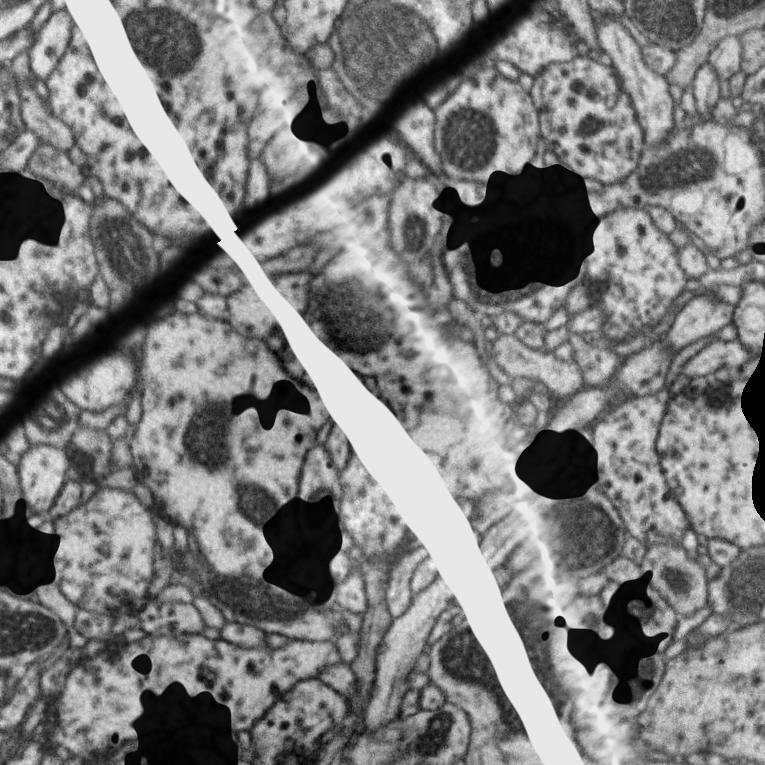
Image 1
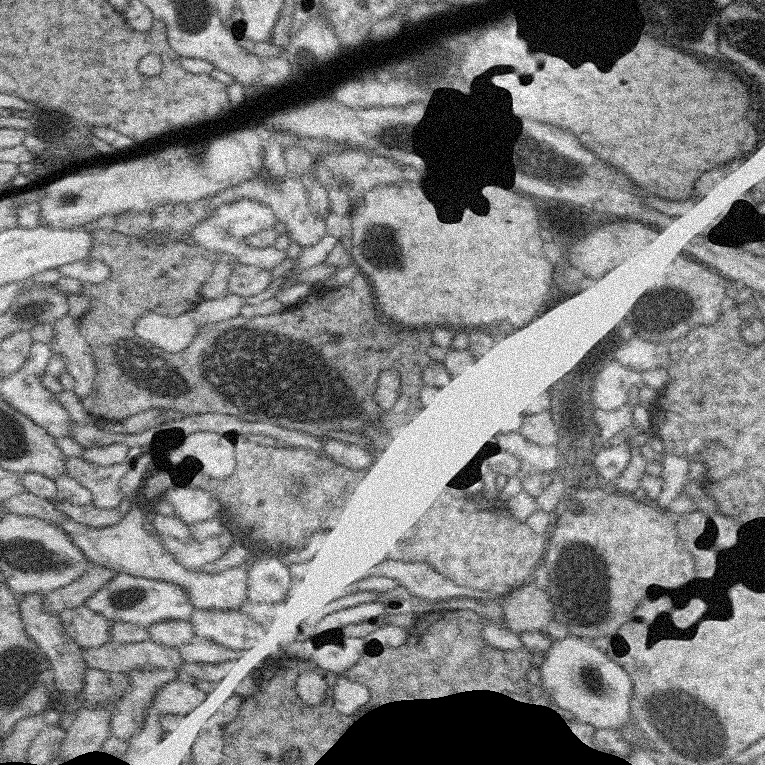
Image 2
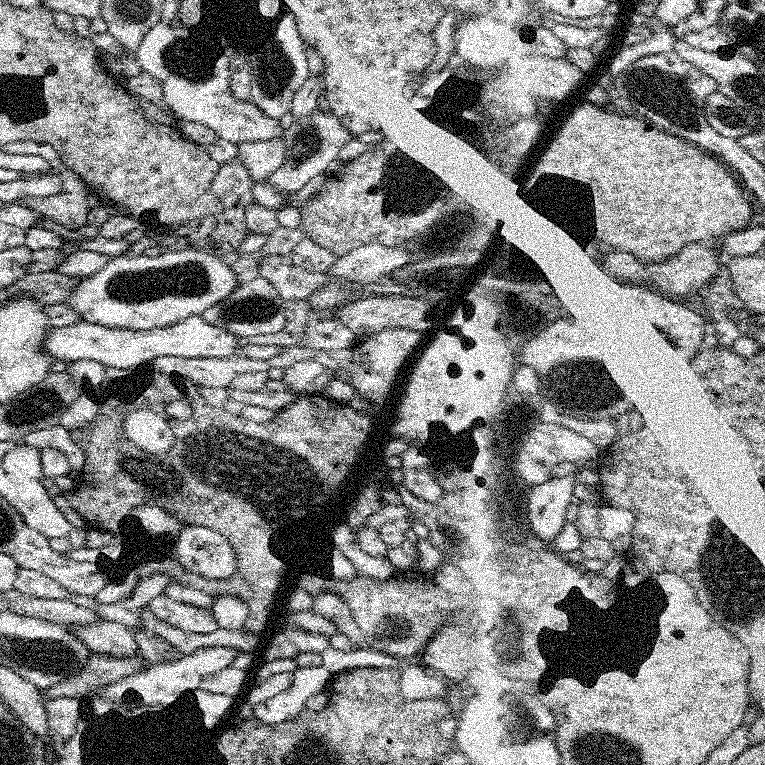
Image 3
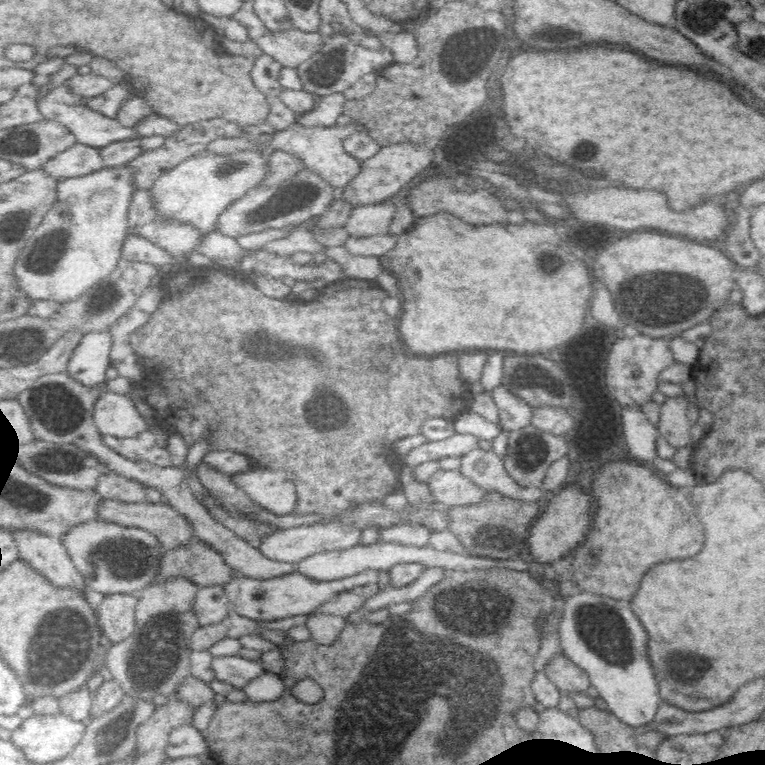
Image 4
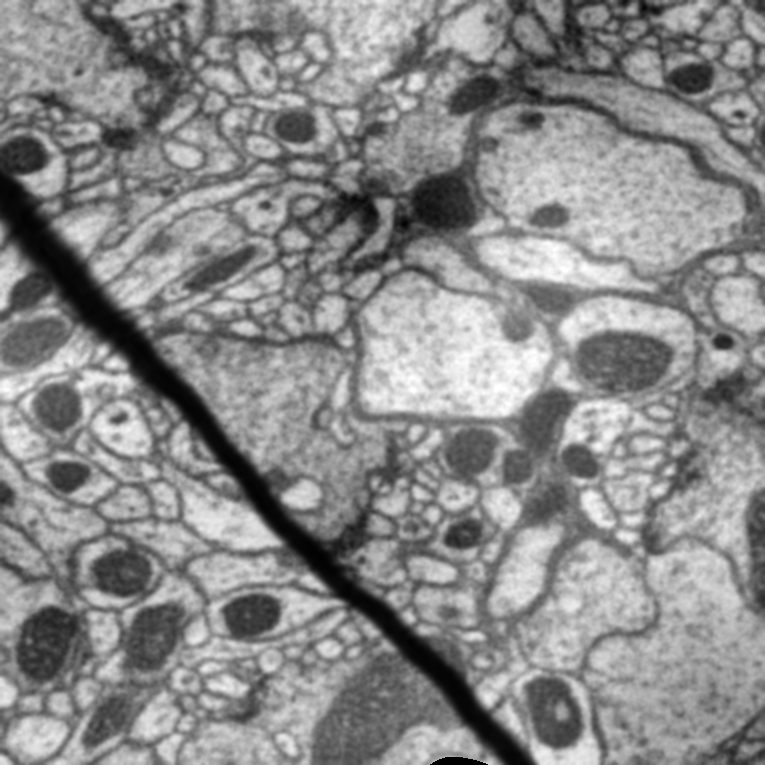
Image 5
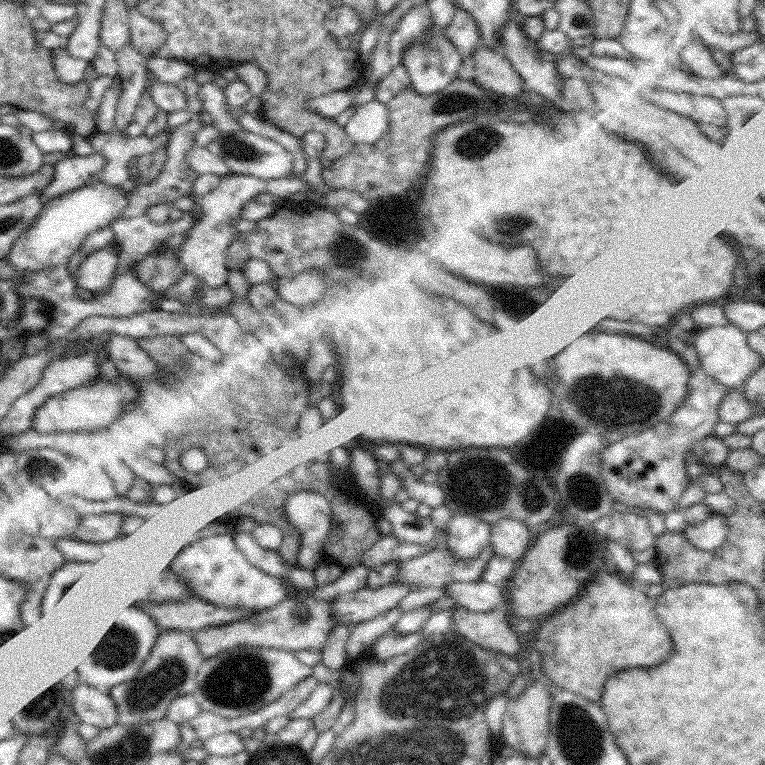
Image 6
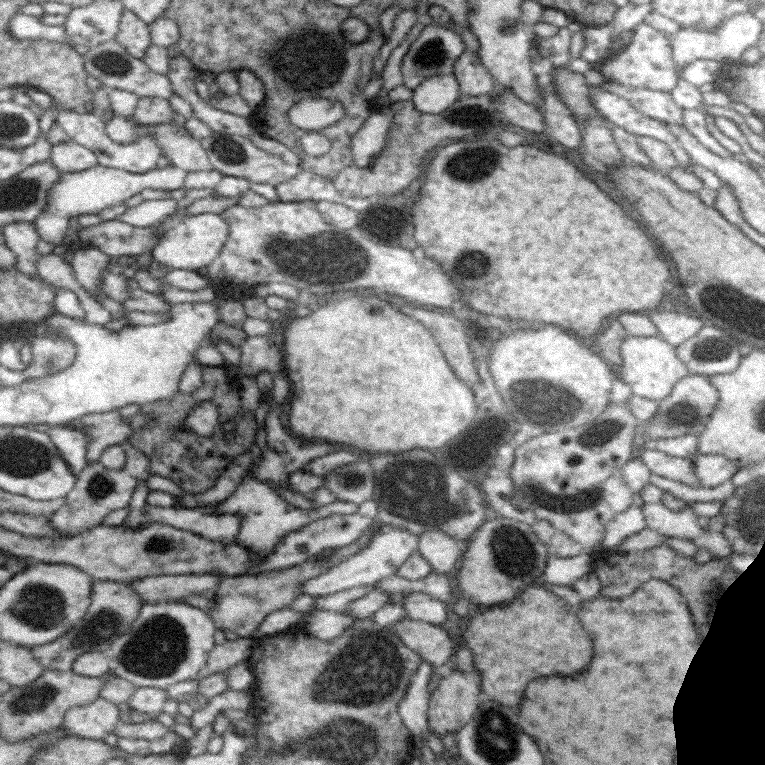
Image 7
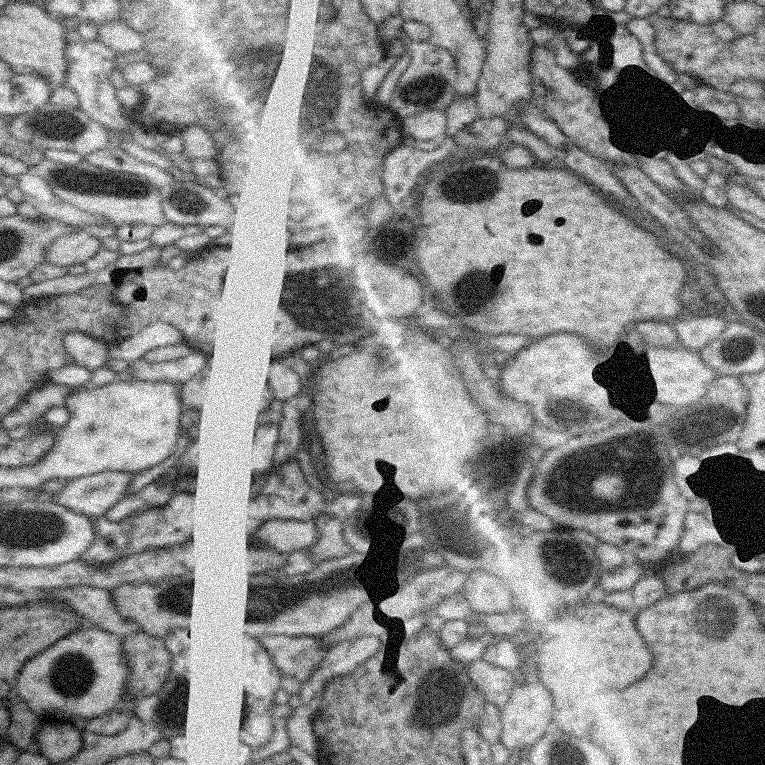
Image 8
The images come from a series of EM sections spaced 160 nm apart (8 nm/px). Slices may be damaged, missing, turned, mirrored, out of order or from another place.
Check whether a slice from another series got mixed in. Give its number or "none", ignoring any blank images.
1

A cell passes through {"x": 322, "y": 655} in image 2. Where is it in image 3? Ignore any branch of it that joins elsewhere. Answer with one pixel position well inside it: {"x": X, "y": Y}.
{"x": 287, "y": 706}

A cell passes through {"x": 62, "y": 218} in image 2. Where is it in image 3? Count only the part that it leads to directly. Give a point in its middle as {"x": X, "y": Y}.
{"x": 142, "y": 293}

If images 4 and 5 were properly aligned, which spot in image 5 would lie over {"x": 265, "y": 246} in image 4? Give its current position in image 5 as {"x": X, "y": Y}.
{"x": 231, "y": 297}

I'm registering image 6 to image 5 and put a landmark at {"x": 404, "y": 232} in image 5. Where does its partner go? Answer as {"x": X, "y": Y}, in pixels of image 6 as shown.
{"x": 362, "y": 252}

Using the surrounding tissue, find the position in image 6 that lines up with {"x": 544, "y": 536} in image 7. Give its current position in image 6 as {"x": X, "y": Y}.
{"x": 615, "y": 531}

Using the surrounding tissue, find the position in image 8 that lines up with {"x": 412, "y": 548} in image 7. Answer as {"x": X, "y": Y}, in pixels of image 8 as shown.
{"x": 459, "y": 584}

